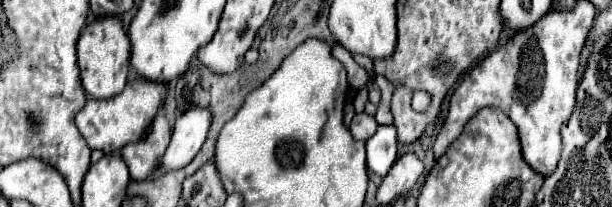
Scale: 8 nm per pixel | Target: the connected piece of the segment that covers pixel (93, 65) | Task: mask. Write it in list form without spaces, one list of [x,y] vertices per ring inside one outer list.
[[[99,17],[91,25],[87,25],[79,37],[77,55],[79,55],[79,69],[81,69],[81,85],[89,97],[109,99],[121,93],[121,89],[127,83],[131,45],[117,17]]]

